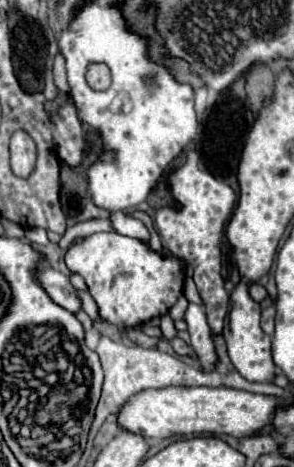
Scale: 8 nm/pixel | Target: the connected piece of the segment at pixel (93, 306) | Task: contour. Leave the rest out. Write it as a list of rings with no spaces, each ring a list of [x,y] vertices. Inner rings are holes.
[[[79,293],[79,297],[81,297],[81,301],[83,301],[83,311],[85,311],[93,321],[103,321],[103,319],[99,317],[99,313],[97,313],[97,303],[93,301],[93,297],[91,297],[89,293]]]

